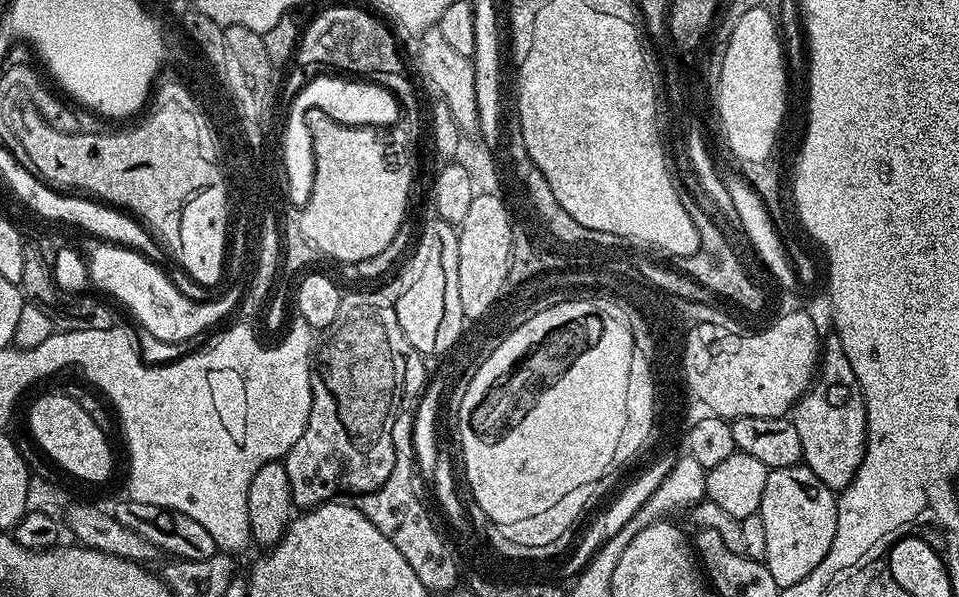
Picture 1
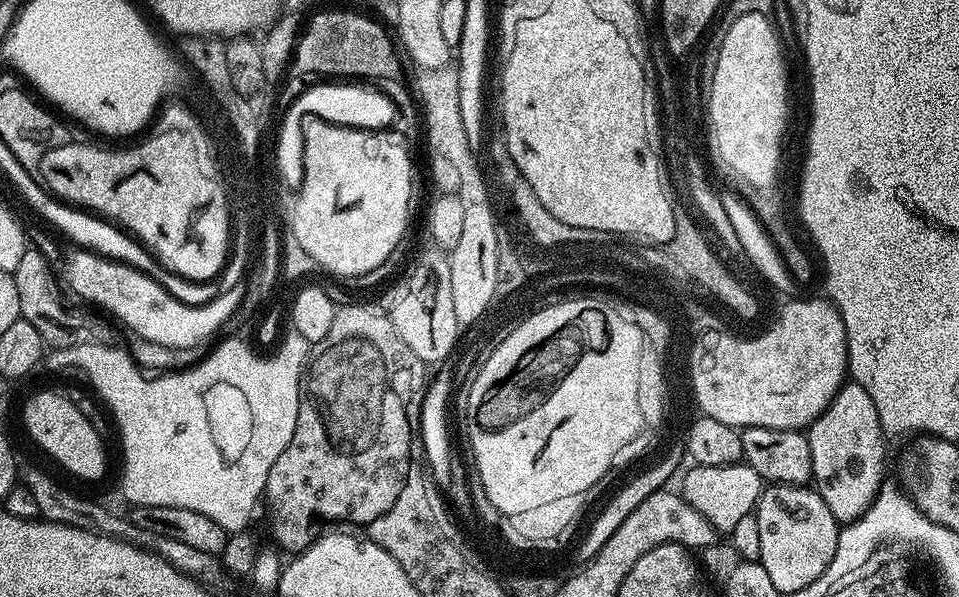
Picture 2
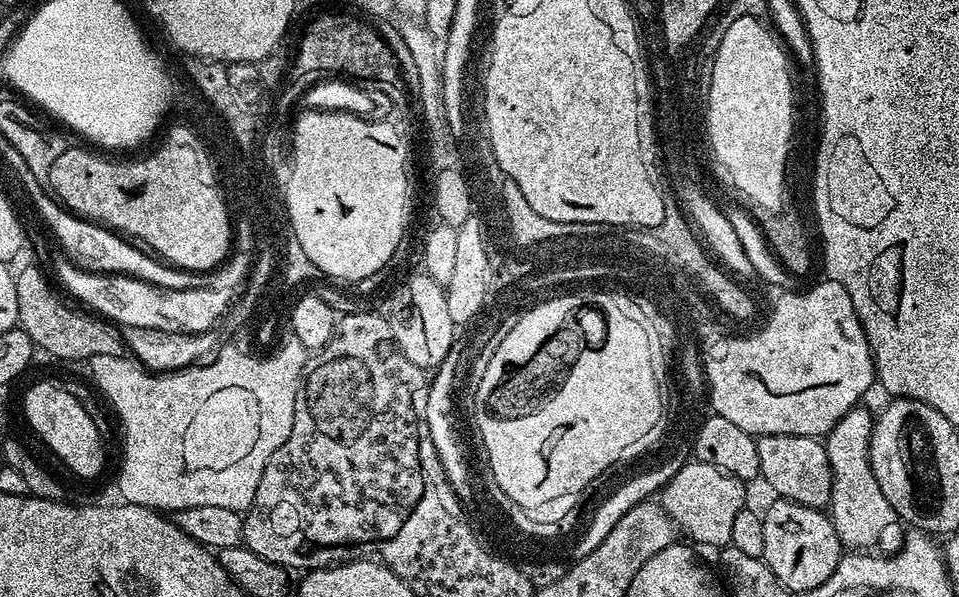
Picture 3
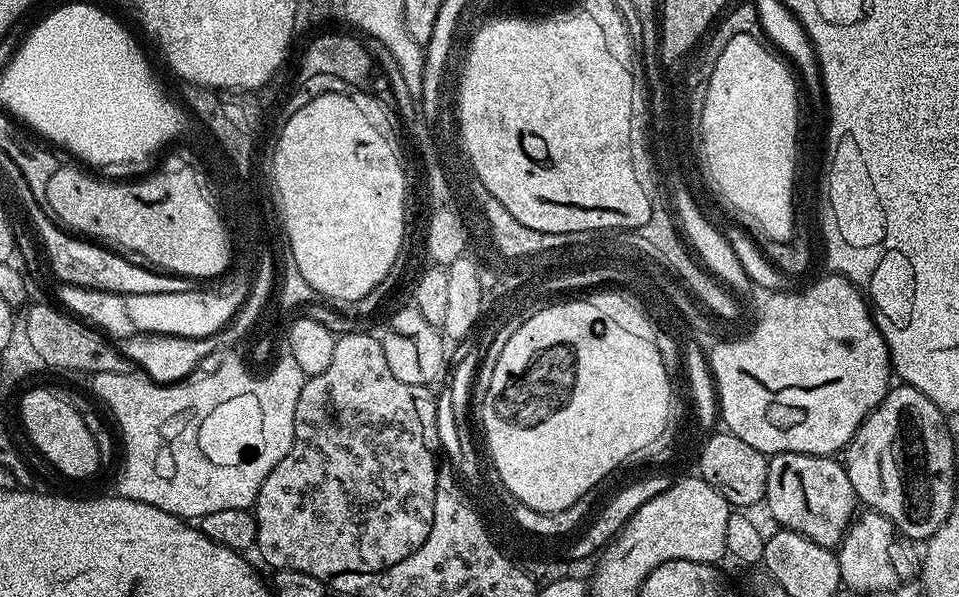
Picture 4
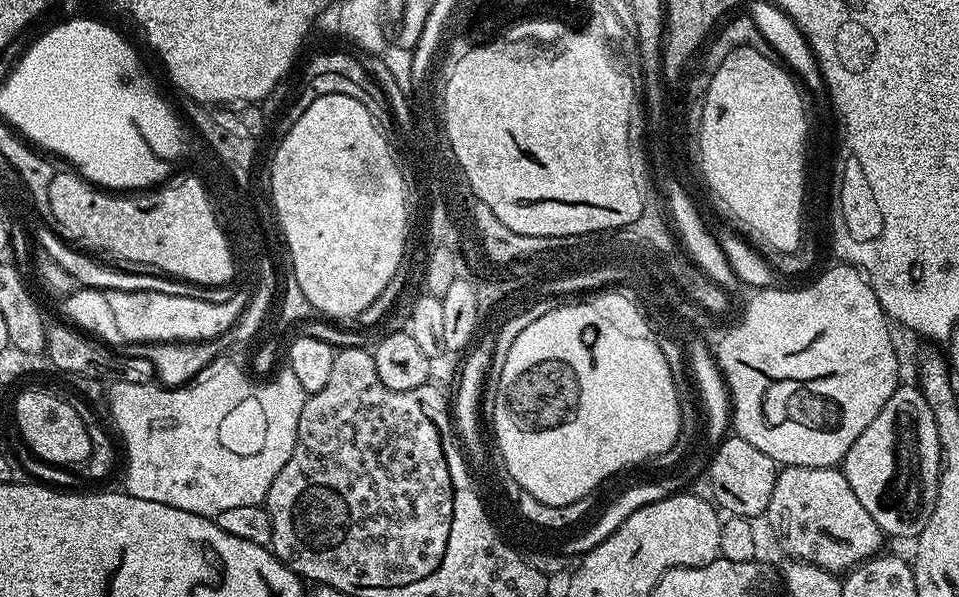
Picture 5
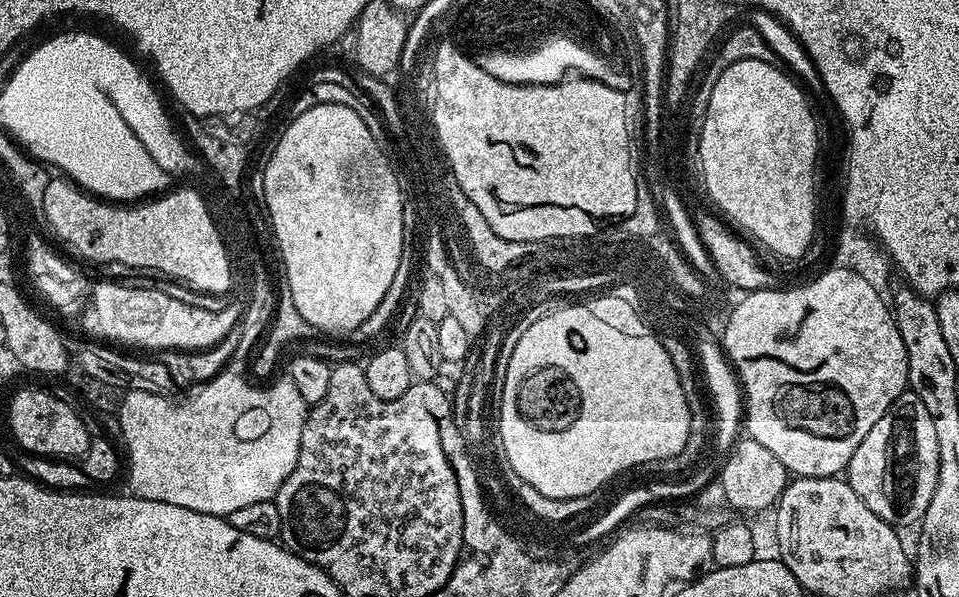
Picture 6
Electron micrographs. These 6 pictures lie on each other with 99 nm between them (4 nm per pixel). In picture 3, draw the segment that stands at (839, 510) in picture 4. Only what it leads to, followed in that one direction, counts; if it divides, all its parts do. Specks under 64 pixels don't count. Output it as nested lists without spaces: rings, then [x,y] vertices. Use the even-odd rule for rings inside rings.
[[[765,436],[757,439],[760,476],[779,499],[792,500],[803,508],[824,510],[832,503],[832,471],[824,444],[810,436]]]

